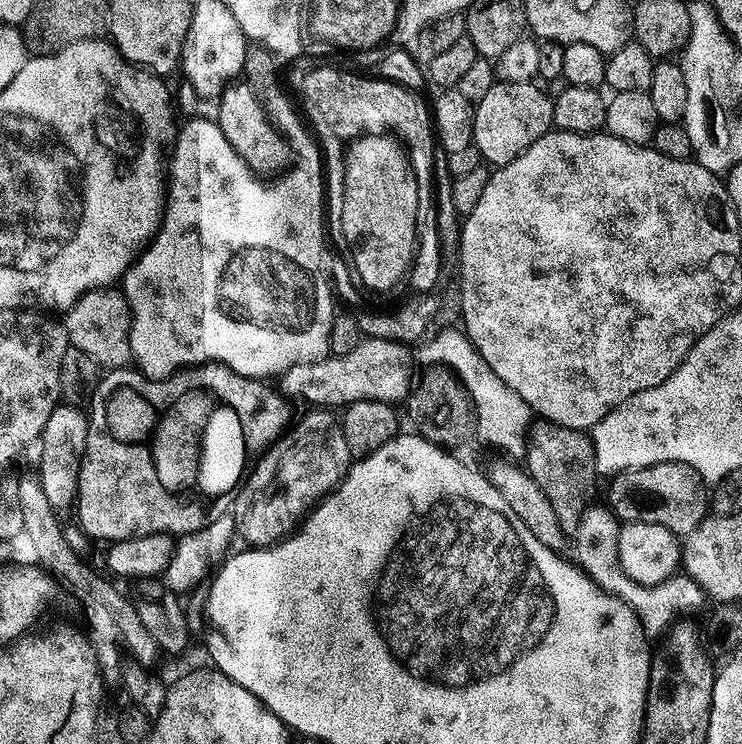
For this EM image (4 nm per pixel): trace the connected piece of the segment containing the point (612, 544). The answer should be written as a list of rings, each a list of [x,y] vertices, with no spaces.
[[[593,503],[588,507],[576,528],[574,533],[575,563],[602,590],[606,590],[617,600],[625,600],[640,617],[640,625],[649,637],[655,638],[660,635],[663,637],[681,618],[696,614],[692,612],[698,611],[703,606],[706,594],[698,586],[698,582],[694,582],[686,574],[674,575],[660,584],[646,585],[631,580],[626,570],[622,570],[618,558],[618,538],[622,521],[612,513],[611,508],[603,503],[600,504]]]

